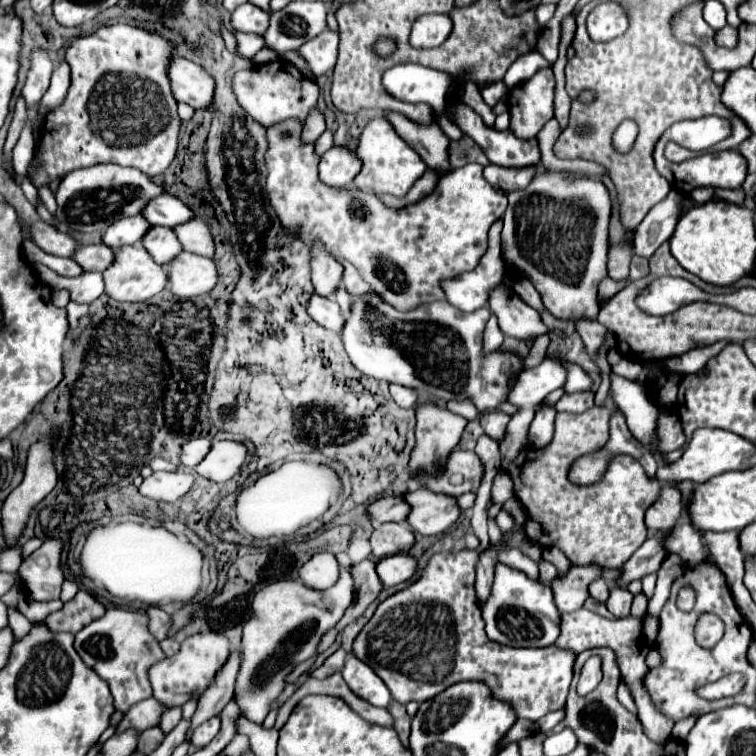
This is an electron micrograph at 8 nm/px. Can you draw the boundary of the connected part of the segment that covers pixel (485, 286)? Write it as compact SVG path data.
M502 219L492 225L488 251L474 271L462 273L440 283L450 305L468 311L488 305L490 289L502 283L504 277L504 261L500 259L500 227L503 227Z

